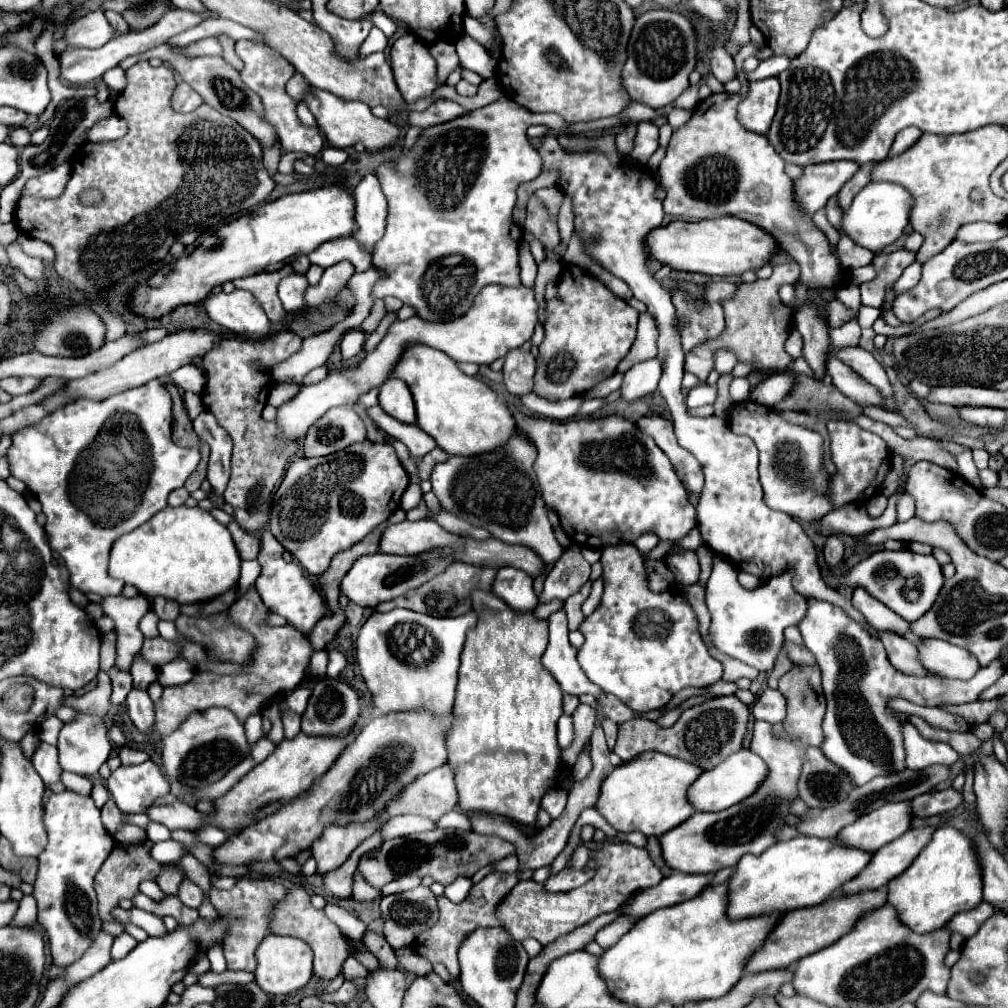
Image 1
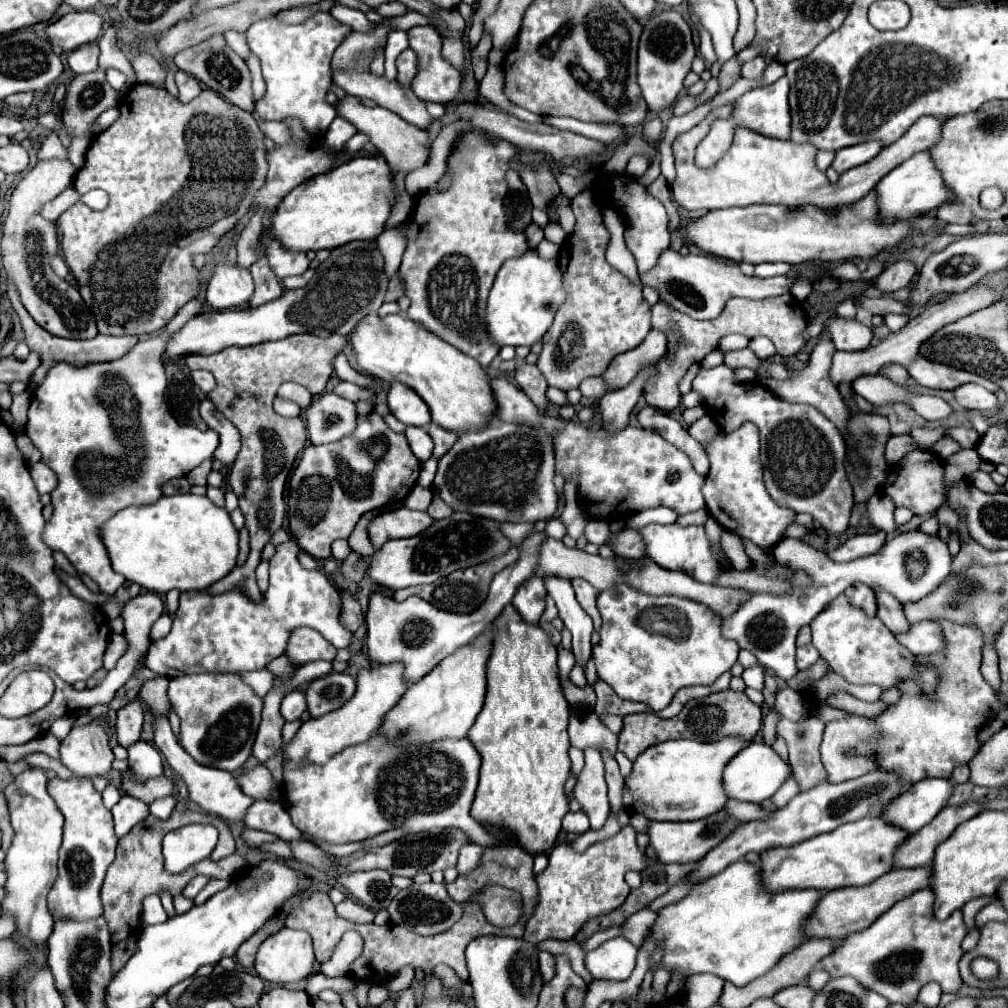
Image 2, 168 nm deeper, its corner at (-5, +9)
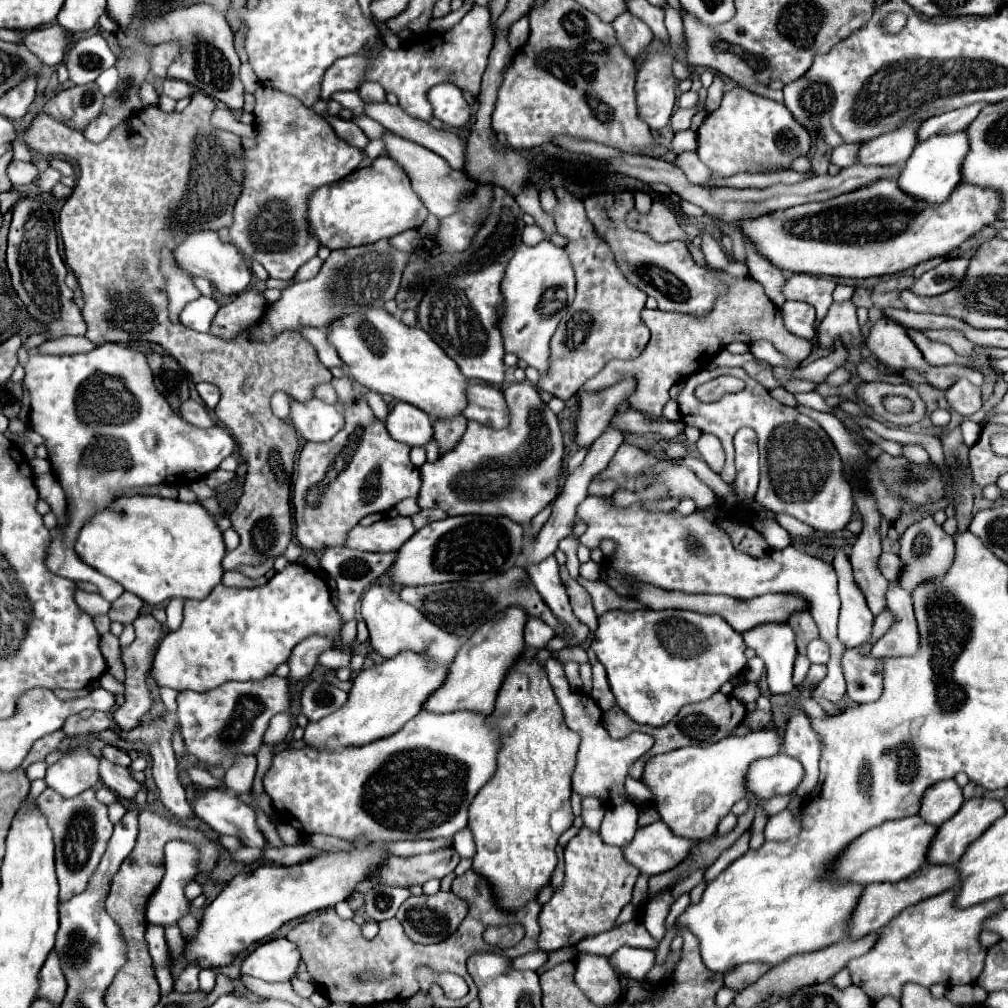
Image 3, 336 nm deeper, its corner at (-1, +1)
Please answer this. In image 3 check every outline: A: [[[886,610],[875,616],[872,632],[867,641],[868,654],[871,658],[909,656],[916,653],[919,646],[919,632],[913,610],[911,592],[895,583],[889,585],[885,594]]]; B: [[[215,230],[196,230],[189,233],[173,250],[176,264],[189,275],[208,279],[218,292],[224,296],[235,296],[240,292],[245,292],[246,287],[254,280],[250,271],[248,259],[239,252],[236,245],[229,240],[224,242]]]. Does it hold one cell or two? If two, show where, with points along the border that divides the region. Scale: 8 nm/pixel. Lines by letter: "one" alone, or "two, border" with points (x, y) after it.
A: two, border (886, 610), (892, 614), (891, 625), (875, 642), (868, 645)
B: one

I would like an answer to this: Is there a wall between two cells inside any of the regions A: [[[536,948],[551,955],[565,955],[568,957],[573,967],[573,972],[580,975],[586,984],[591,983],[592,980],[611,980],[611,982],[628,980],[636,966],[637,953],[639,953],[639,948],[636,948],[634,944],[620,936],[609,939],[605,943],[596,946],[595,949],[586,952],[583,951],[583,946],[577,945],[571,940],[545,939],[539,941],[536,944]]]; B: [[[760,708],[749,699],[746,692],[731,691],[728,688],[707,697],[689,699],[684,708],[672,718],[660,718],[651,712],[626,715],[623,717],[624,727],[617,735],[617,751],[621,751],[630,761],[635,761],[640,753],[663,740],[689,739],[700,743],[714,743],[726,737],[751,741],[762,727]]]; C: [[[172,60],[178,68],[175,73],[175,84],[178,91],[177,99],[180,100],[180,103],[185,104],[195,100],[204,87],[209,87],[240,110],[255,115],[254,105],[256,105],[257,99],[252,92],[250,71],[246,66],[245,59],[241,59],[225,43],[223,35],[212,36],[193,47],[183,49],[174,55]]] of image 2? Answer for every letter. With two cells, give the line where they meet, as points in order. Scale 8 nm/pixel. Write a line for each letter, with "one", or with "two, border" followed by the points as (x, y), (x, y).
A: two, border (585, 952), (583, 954), (584, 968), (593, 979)
B: one
C: two, border (178, 70), (180, 69), (192, 74), (204, 86)

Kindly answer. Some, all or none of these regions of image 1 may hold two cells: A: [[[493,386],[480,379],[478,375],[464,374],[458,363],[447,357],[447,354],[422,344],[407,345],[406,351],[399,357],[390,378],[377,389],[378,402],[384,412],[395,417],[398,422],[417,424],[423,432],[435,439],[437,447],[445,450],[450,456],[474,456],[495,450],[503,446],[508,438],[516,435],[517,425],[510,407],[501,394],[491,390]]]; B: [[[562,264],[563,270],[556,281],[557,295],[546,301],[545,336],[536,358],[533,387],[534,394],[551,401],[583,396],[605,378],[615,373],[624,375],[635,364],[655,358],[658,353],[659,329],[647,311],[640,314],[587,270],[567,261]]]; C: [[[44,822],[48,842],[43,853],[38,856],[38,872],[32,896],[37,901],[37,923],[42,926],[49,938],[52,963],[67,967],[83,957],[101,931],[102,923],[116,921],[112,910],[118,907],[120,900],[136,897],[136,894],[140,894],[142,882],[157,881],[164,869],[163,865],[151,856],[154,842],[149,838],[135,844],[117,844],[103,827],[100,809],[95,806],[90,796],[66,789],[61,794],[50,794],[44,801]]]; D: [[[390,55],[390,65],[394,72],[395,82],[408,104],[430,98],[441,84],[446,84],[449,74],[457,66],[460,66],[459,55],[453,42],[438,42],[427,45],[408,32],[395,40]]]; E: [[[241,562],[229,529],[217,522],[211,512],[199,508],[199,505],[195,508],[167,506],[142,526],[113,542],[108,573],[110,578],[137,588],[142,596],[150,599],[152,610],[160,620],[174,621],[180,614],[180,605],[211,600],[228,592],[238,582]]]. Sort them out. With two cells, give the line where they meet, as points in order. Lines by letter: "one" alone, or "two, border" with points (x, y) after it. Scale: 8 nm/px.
A: two, border (390, 377), (400, 379), (410, 391), (415, 406), (416, 423)
B: two, border (640, 314), (637, 319), (633, 343), (616, 365), (616, 372)
C: two, border (116, 843), (98, 869), (93, 881), (97, 900), (97, 913), (102, 922)
D: two, border (429, 45), (430, 55), (435, 61), (437, 79), (441, 83)
E: two, border (151, 600), (157, 595), (162, 595), (173, 599), (179, 605)

